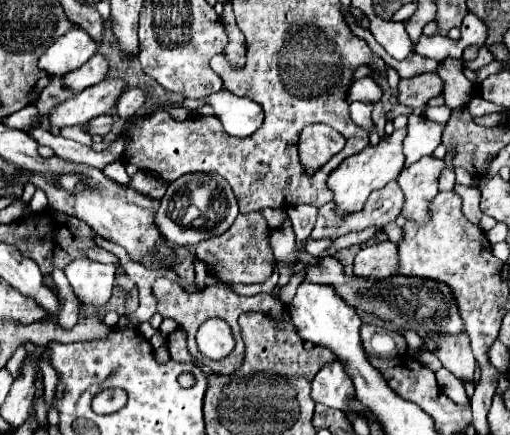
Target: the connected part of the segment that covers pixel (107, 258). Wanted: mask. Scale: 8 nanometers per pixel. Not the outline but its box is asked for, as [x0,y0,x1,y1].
[89,250,125,274]

